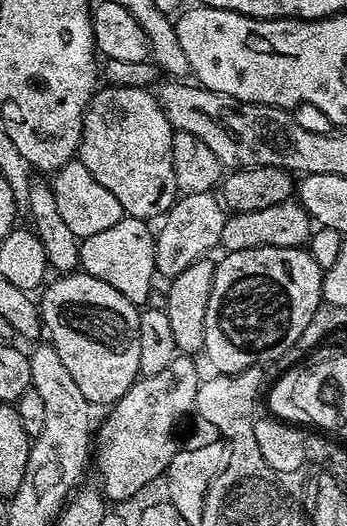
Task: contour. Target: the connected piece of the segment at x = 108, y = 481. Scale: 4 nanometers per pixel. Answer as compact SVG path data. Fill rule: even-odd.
M175 356L172 364L151 378L139 377L119 402L109 407L106 423L96 430L96 462L102 477L100 489L111 503L134 498L149 482L169 471L174 458L174 425L194 409L200 377L195 359Z

